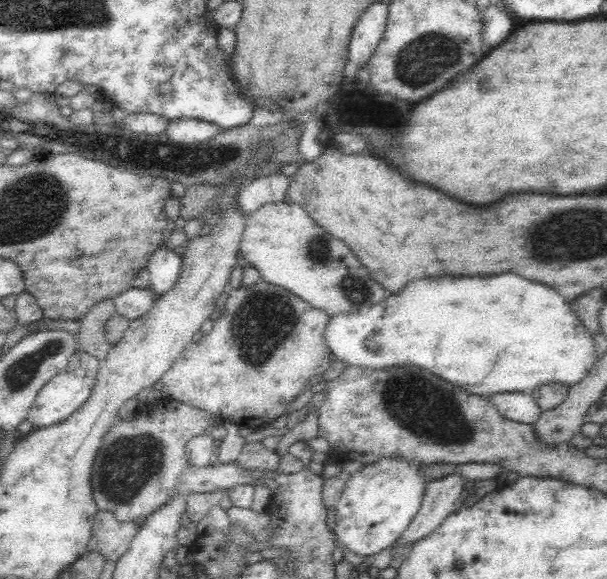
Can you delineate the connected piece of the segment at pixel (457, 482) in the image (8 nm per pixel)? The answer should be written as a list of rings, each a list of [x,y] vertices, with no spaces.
[[[454,472],[427,482],[422,494],[420,508],[410,520],[406,532],[398,536],[392,548],[415,544],[418,540],[429,536],[454,510],[455,503],[463,498],[464,480]]]

